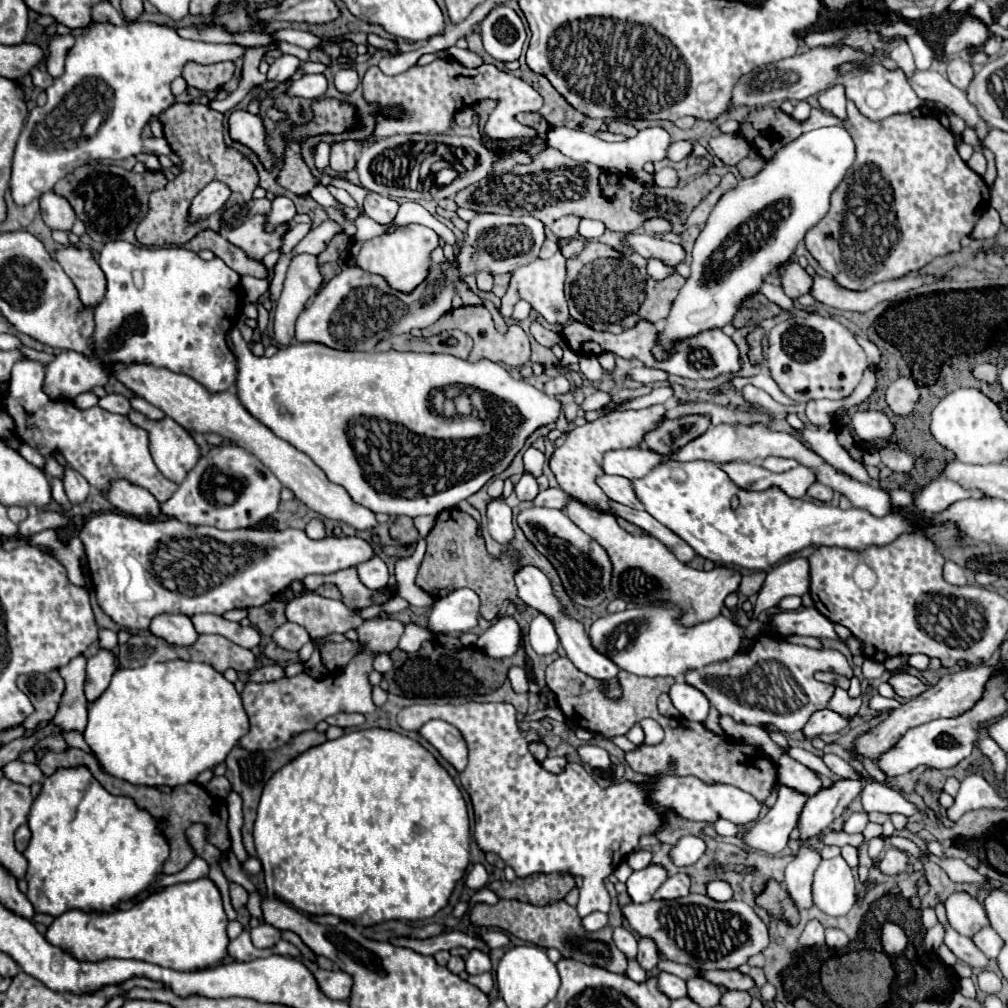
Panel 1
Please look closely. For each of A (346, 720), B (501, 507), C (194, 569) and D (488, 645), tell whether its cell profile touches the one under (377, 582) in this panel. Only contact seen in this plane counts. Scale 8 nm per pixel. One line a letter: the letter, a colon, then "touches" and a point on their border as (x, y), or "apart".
A: apart
B: apart
C: touches (367, 560)
D: apart

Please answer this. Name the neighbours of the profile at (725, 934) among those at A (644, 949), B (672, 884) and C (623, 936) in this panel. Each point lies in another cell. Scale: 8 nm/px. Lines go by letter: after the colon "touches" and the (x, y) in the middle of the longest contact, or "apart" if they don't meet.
A: touches (653, 943)
B: touches (670, 899)
C: touches (633, 932)

